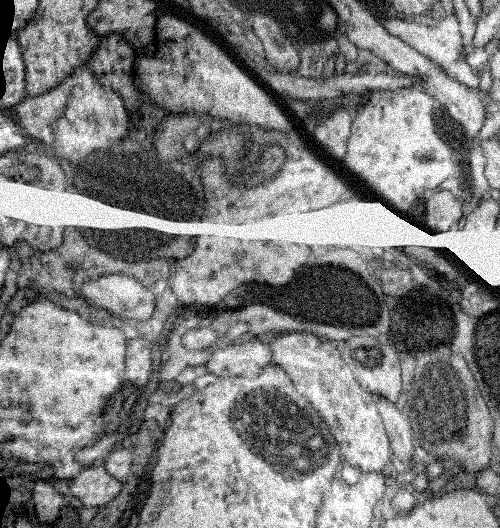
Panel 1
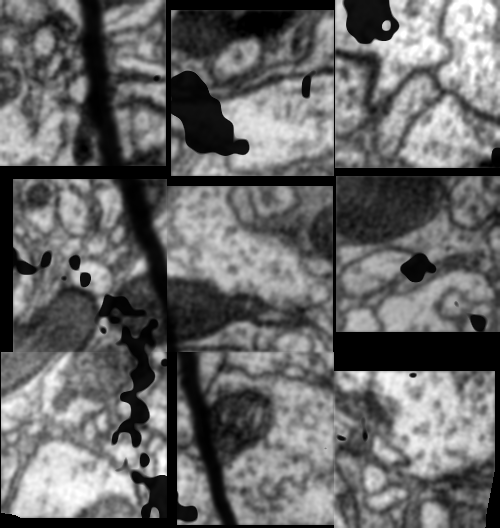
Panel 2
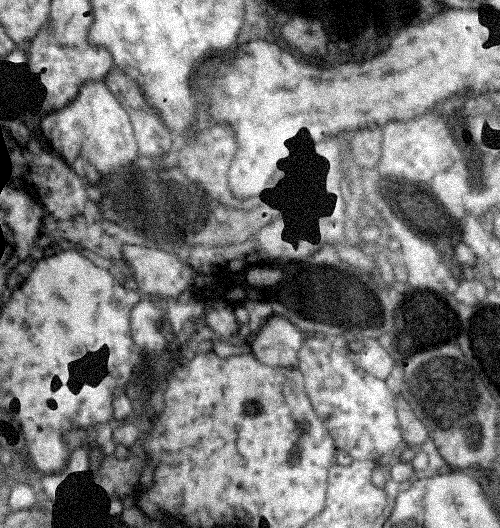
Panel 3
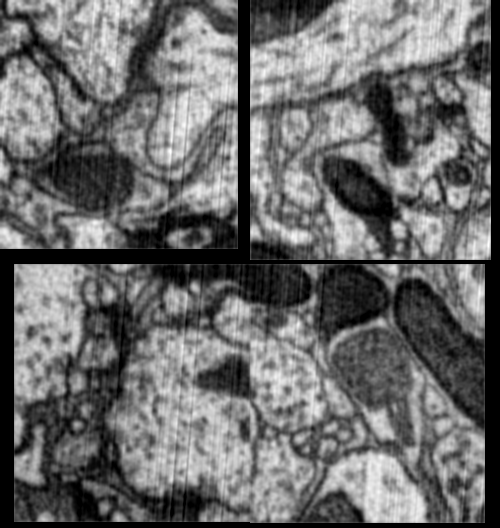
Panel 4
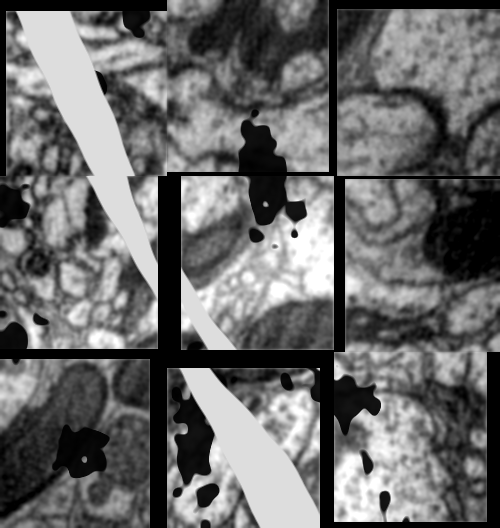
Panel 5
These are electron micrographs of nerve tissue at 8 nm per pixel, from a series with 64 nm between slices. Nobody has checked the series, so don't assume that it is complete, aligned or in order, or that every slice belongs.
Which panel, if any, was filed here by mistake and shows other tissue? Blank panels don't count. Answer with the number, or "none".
none

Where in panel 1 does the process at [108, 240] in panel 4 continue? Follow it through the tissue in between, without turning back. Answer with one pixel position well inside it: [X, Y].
[126, 298]

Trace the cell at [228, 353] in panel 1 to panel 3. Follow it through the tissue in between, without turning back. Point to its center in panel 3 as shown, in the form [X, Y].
[278, 341]

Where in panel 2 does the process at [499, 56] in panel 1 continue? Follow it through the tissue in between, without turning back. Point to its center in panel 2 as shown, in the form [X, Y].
[44, 41]

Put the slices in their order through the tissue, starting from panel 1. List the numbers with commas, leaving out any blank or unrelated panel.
1, 2, 5, 3, 4

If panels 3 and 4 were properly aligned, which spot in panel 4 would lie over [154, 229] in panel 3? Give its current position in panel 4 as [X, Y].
[78, 194]

